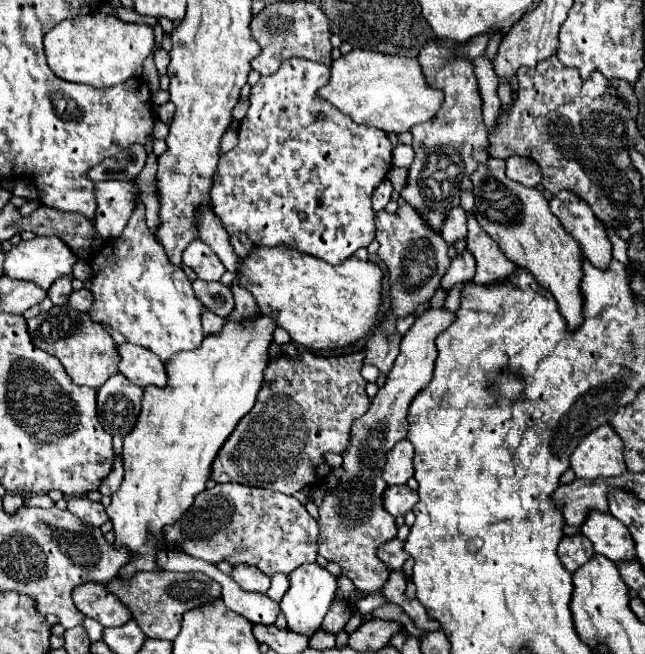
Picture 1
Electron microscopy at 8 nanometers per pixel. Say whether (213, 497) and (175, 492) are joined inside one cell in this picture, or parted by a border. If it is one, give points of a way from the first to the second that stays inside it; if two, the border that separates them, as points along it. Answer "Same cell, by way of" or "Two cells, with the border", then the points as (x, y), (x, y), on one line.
Two cells, with the border (166, 546), (166, 543), (163, 541), (163, 527), (175, 525), (183, 517), (185, 511), (188, 511), (188, 508), (194, 503), (194, 498), (206, 489)

